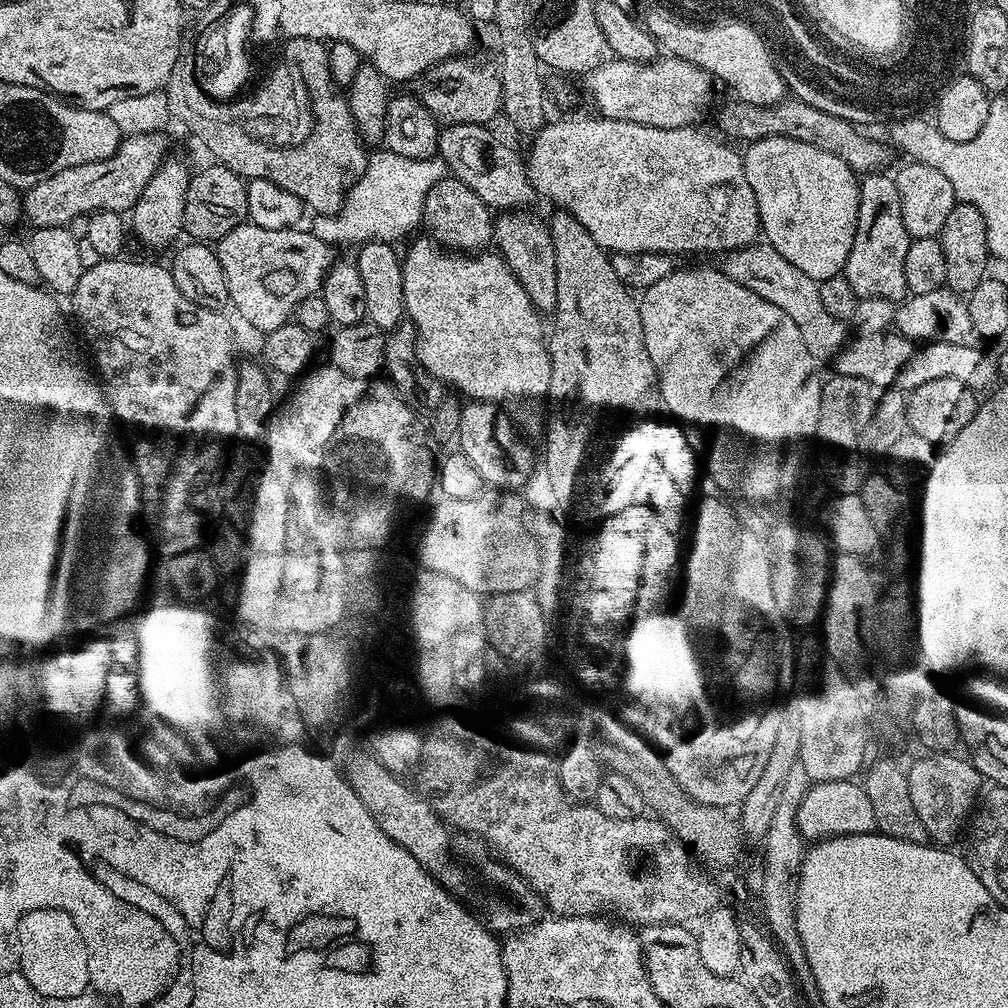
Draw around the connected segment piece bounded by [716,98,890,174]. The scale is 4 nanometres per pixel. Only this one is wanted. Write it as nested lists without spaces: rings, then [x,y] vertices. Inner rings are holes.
[[[785,98],[770,106],[754,106],[738,99],[733,99],[731,103],[722,105],[720,113],[716,116],[721,130],[725,132],[723,133],[725,137],[733,136],[736,140],[744,140],[743,142],[771,136],[794,138],[810,146],[818,146],[818,150],[826,150],[826,154],[834,154],[834,158],[842,158],[842,162],[846,162],[857,174],[875,173],[883,169],[880,167],[888,160],[890,148],[884,140],[885,145],[882,141],[867,136],[864,133],[867,131],[857,130],[852,122],[835,117],[834,114],[820,110],[809,102],[797,98]]]

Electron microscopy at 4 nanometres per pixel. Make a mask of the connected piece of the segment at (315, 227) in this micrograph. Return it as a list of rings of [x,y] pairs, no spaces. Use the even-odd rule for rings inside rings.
[[[387,150],[376,151],[369,155],[364,173],[348,189],[339,212],[334,216],[317,215],[316,221],[310,224],[310,231],[327,244],[359,246],[369,240],[397,242],[403,236],[411,237],[417,231],[415,228],[421,227],[423,202],[430,188],[446,176],[444,161],[439,155],[415,160]]]

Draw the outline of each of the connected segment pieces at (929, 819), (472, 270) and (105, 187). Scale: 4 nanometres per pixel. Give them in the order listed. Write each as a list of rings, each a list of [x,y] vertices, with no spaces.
[[[927,753],[907,769],[907,785],[915,813],[926,827],[929,839],[940,846],[951,845],[963,833],[971,817],[984,779],[969,759],[956,757],[955,753]]]
[[[420,234],[411,241],[412,245],[408,248],[408,253],[405,251],[402,256],[402,263],[404,265],[404,273],[402,274],[402,294],[404,295],[404,310],[407,316],[407,319],[412,321],[413,326],[416,327],[416,359],[419,366],[421,365],[425,369],[423,370],[427,375],[434,377],[435,380],[441,380],[444,384],[447,384],[449,388],[455,390],[461,397],[467,398],[469,401],[473,400],[490,400],[493,404],[498,404],[503,406],[508,415],[516,421],[517,428],[520,429],[521,433],[525,437],[533,438],[532,436],[539,437],[543,433],[546,427],[546,404],[545,397],[547,397],[548,391],[550,390],[550,370],[552,369],[552,359],[548,353],[548,342],[546,339],[546,324],[542,321],[541,313],[537,312],[535,306],[530,302],[530,294],[526,294],[526,290],[522,290],[522,282],[518,282],[516,275],[510,270],[510,266],[503,258],[500,257],[499,252],[495,250],[481,250],[477,251],[475,254],[461,254],[459,251],[453,251],[445,248],[441,244],[437,244],[428,234]]]
[[[164,132],[124,136],[118,150],[114,150],[110,158],[85,162],[66,170],[58,170],[58,174],[50,174],[50,178],[38,182],[23,193],[23,219],[29,220],[33,229],[50,226],[63,228],[72,218],[84,213],[127,213],[138,202],[142,190],[146,190],[146,182],[150,182],[152,175],[169,155],[166,137]]]

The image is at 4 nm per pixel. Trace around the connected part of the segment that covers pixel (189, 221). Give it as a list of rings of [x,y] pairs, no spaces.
[[[219,162],[193,175],[186,190],[184,232],[196,242],[215,242],[248,220],[248,185],[243,176]]]

